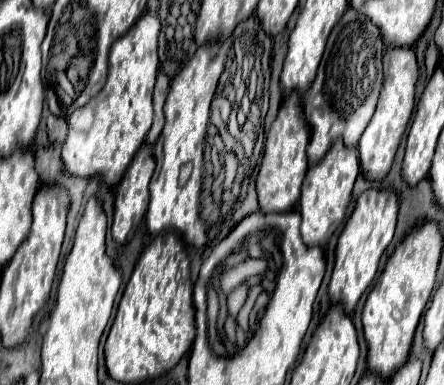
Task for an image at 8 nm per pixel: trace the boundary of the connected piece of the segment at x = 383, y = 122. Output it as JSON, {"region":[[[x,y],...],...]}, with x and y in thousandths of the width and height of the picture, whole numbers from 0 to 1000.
{"region":[[[923,122],[869,127],[869,138],[865,138],[865,221],[856,236],[851,278],[806,371],[811,434],[815,434],[815,449],[824,455],[824,465],[833,465],[833,470],[860,470],[883,434],[892,387],[901,377],[901,361],[905,361],[905,351],[919,330],[919,314],[928,304],[928,288],[932,288],[937,210],[941,210],[941,164],[937,164],[932,132]]]}

